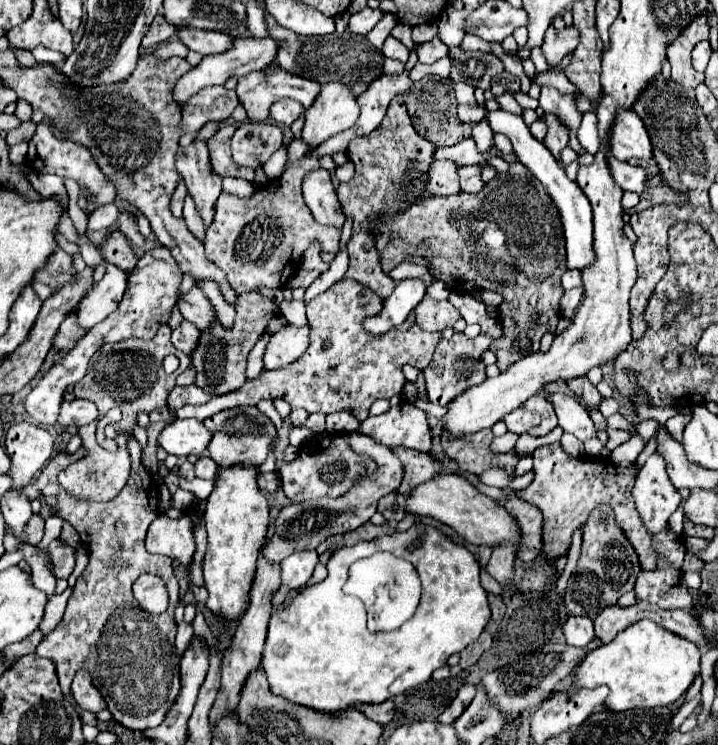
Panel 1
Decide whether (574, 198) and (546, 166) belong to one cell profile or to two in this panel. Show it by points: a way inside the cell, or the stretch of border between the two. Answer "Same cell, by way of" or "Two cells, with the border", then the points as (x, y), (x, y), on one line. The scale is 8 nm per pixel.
Same cell, by way of (561, 180)

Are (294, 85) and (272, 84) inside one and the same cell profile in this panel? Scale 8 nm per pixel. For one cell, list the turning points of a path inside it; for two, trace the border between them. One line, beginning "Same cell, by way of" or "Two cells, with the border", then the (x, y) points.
Same cell, by way of (284, 82)

